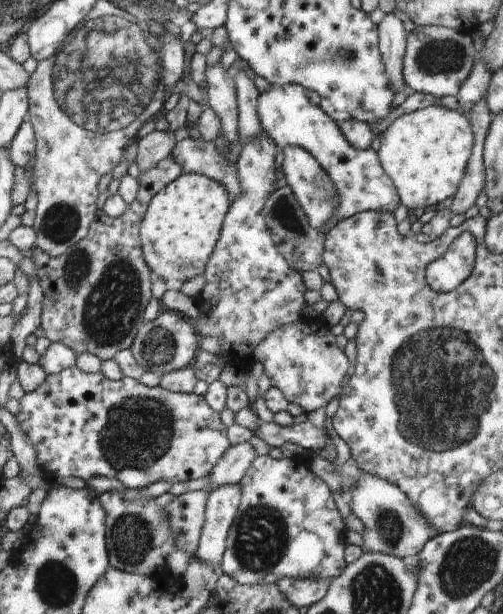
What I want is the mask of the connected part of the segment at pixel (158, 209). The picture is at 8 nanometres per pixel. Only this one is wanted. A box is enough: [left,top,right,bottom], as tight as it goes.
[139,172,230,286]

